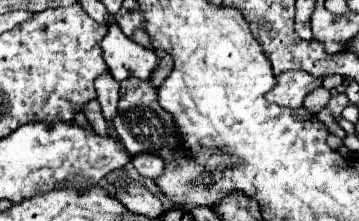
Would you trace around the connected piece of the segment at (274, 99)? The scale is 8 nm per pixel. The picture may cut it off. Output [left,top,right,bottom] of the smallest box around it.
[266,71,322,109]

